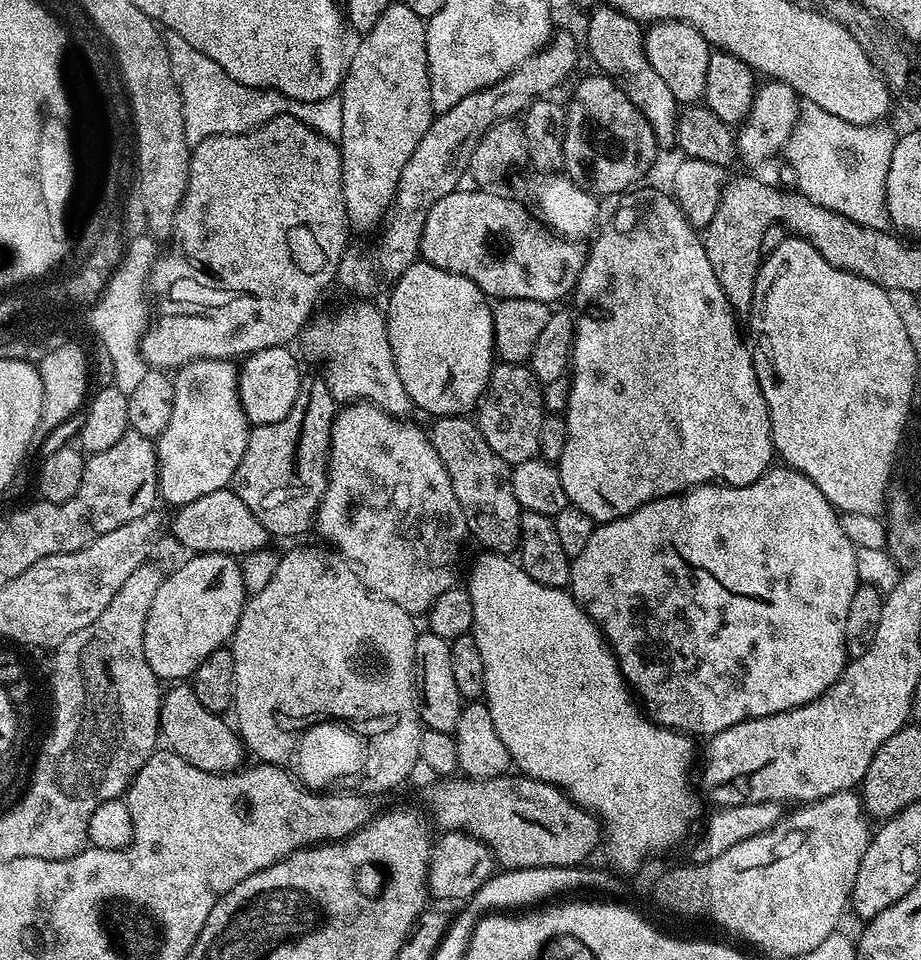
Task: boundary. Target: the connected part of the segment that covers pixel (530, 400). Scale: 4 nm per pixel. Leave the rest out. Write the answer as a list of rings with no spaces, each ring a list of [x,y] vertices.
[[[500,362],[493,367],[492,379],[474,409],[474,423],[480,430],[480,437],[510,466],[539,457],[540,431],[546,415],[543,391],[531,367]]]

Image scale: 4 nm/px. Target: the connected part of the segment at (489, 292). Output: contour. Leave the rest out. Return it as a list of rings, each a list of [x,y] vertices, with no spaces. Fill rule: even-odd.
[[[457,190],[431,206],[419,251],[423,263],[470,278],[470,282],[478,285],[488,298],[530,298],[551,305],[552,300],[562,299],[567,292],[569,295],[575,289],[584,265],[585,245],[553,234],[531,211],[528,213],[518,201],[508,196],[499,196],[496,190],[476,191],[480,192]]]

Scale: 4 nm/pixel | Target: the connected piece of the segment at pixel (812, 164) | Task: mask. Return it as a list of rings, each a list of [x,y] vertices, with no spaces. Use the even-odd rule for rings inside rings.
[[[813,104],[801,107],[800,119],[786,145],[786,157],[796,171],[799,191],[809,200],[823,201],[837,210],[843,209],[844,203],[852,208],[860,203],[872,204],[875,200],[877,203],[878,194],[884,190],[894,143],[891,130],[884,127],[851,124]],[[828,175],[832,177],[828,188],[824,188]]]

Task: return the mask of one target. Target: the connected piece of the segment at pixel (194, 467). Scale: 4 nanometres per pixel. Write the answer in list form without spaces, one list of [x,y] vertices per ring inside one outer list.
[[[195,360],[189,364],[184,364],[181,368],[175,369],[172,385],[174,386],[174,414],[170,414],[170,426],[166,426],[166,430],[162,430],[162,434],[155,441],[156,445],[156,471],[158,473],[158,496],[161,501],[164,500],[171,506],[179,506],[181,504],[189,504],[198,498],[202,498],[202,494],[214,494],[214,490],[222,490],[232,484],[232,475],[238,470],[238,462],[242,462],[242,454],[246,450],[246,442],[248,441],[248,433],[250,425],[246,414],[240,405],[240,395],[238,394],[238,368],[231,360]]]

